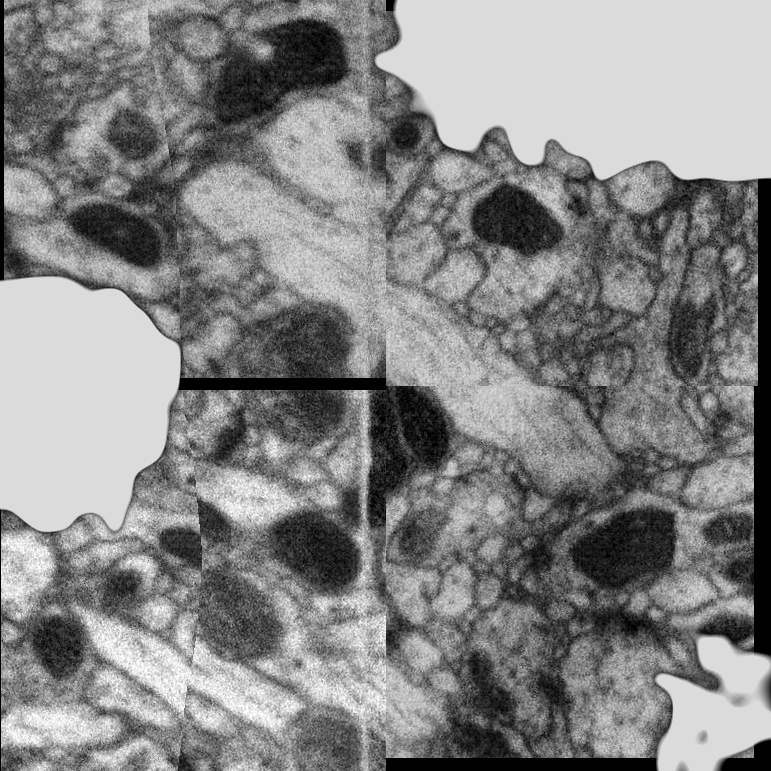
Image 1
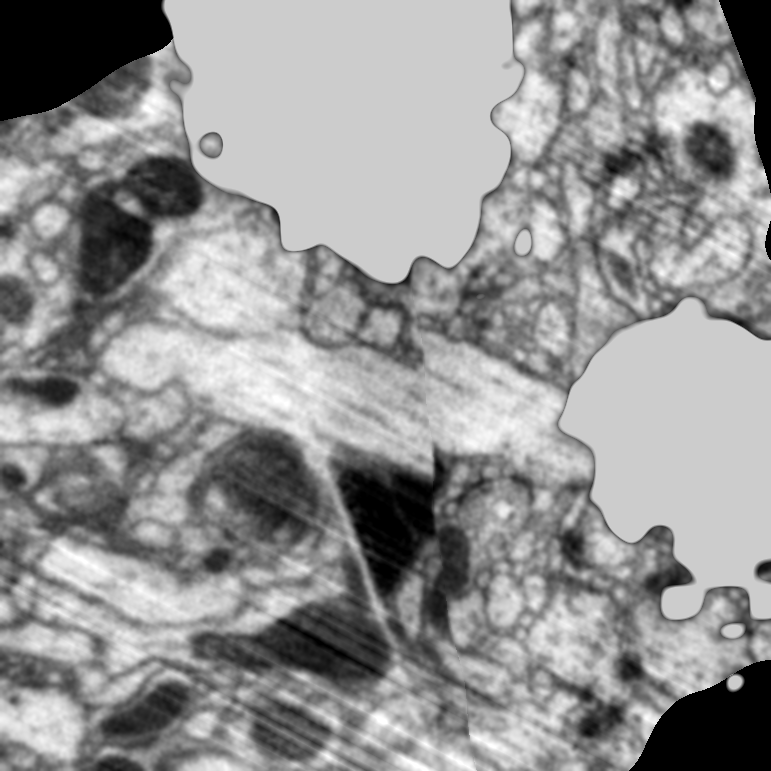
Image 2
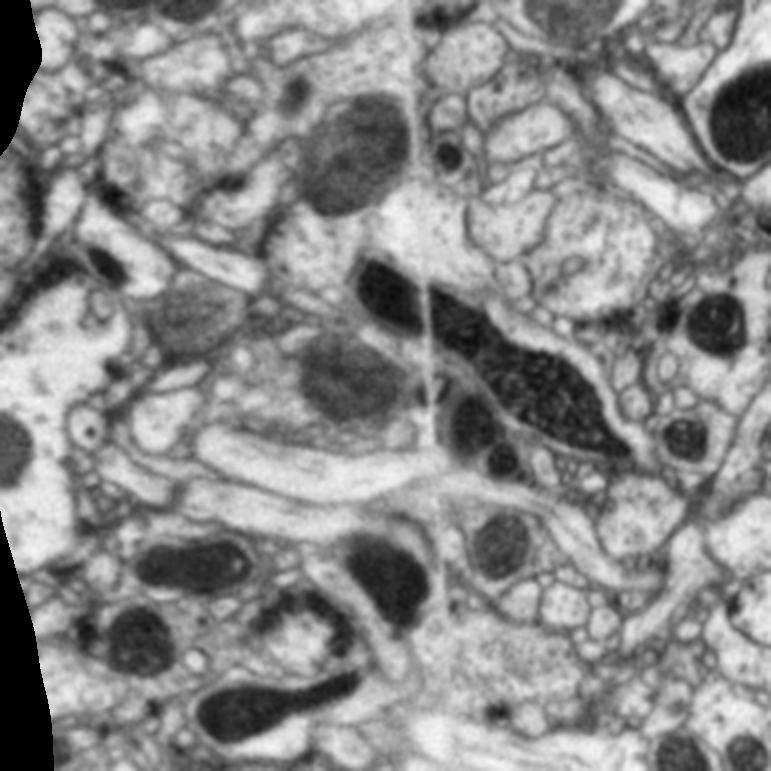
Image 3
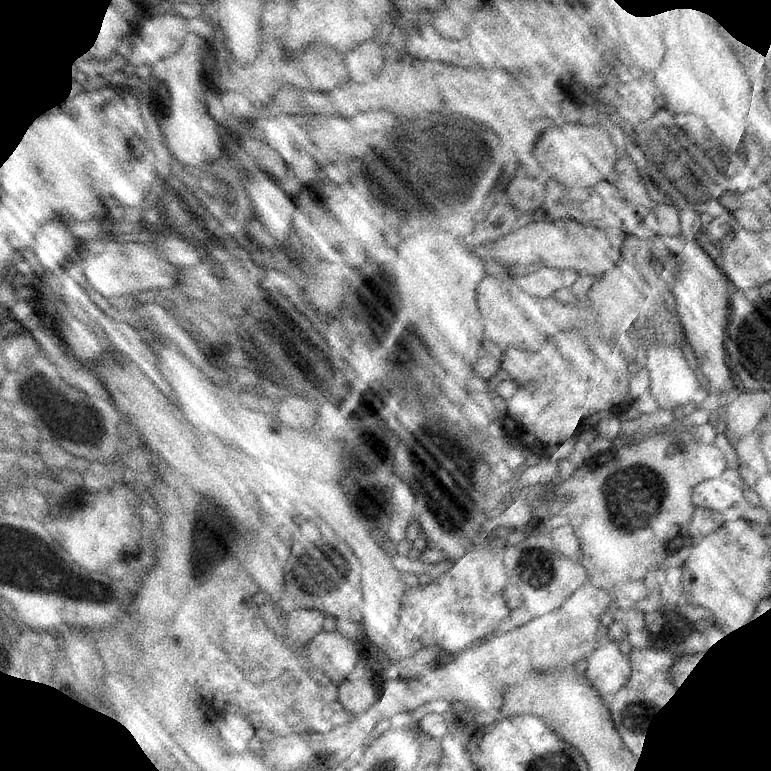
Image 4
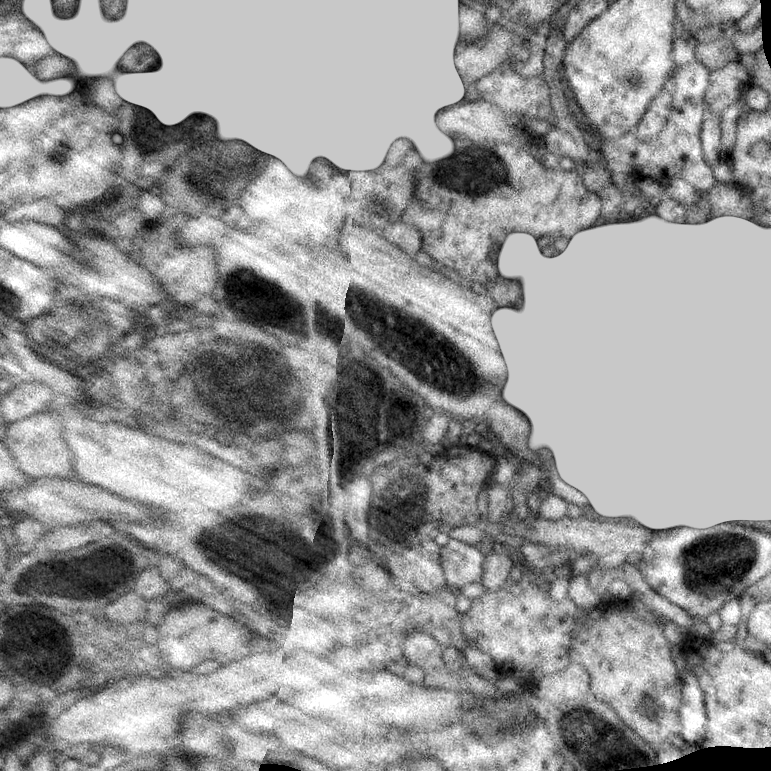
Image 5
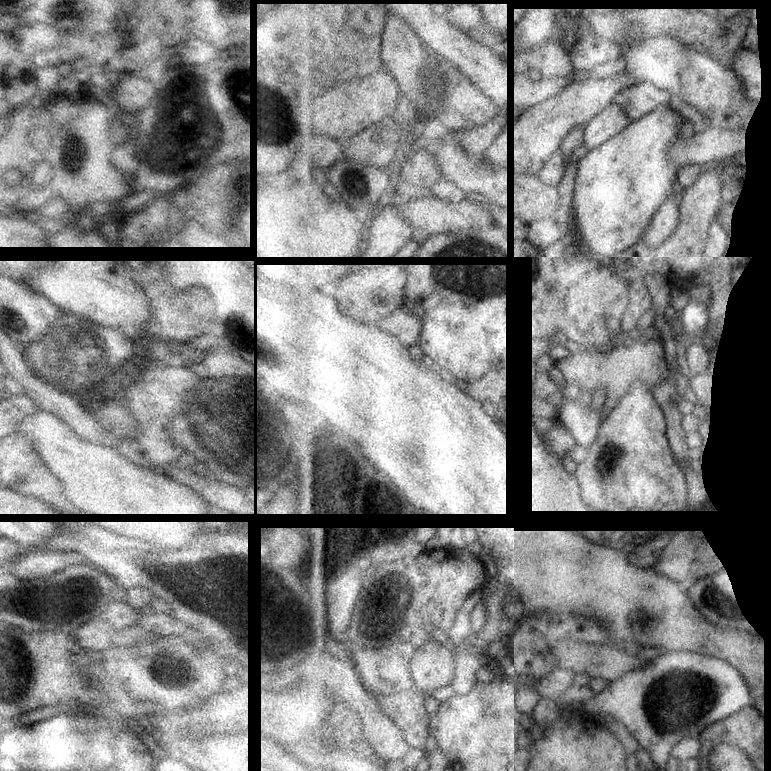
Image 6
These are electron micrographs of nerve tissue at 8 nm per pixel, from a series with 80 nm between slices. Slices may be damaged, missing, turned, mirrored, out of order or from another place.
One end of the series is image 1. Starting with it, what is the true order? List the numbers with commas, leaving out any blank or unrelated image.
1, 2, 6, 5, 3, 4

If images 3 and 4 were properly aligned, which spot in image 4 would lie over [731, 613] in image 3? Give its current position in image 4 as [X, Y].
[479, 735]

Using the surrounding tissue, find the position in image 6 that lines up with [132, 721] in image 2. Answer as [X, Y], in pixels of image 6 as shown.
[33, 603]

